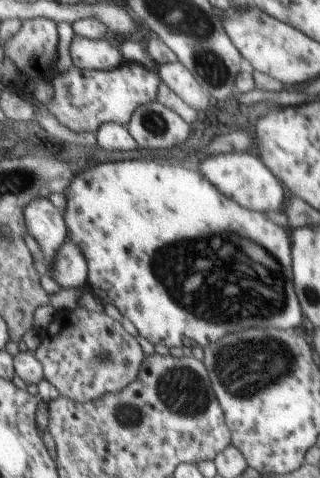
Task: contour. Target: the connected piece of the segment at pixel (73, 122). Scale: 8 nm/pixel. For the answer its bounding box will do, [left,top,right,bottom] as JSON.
[45,60,163,133]

